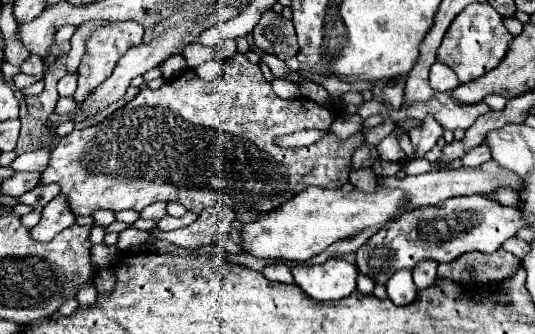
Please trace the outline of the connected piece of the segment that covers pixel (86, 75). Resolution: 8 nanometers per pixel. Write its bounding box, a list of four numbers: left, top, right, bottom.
[73,22,143,104]

